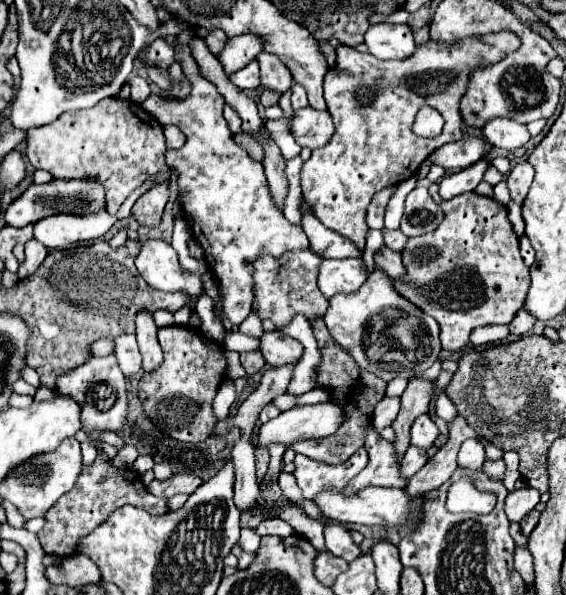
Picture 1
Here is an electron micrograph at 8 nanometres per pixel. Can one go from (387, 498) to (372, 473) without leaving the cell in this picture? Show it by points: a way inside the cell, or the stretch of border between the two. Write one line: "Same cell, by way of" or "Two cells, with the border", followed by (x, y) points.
Two cells, with the border (341, 490), (346, 497), (351, 497), (363, 491), (366, 487), (371, 486), (405, 488)

